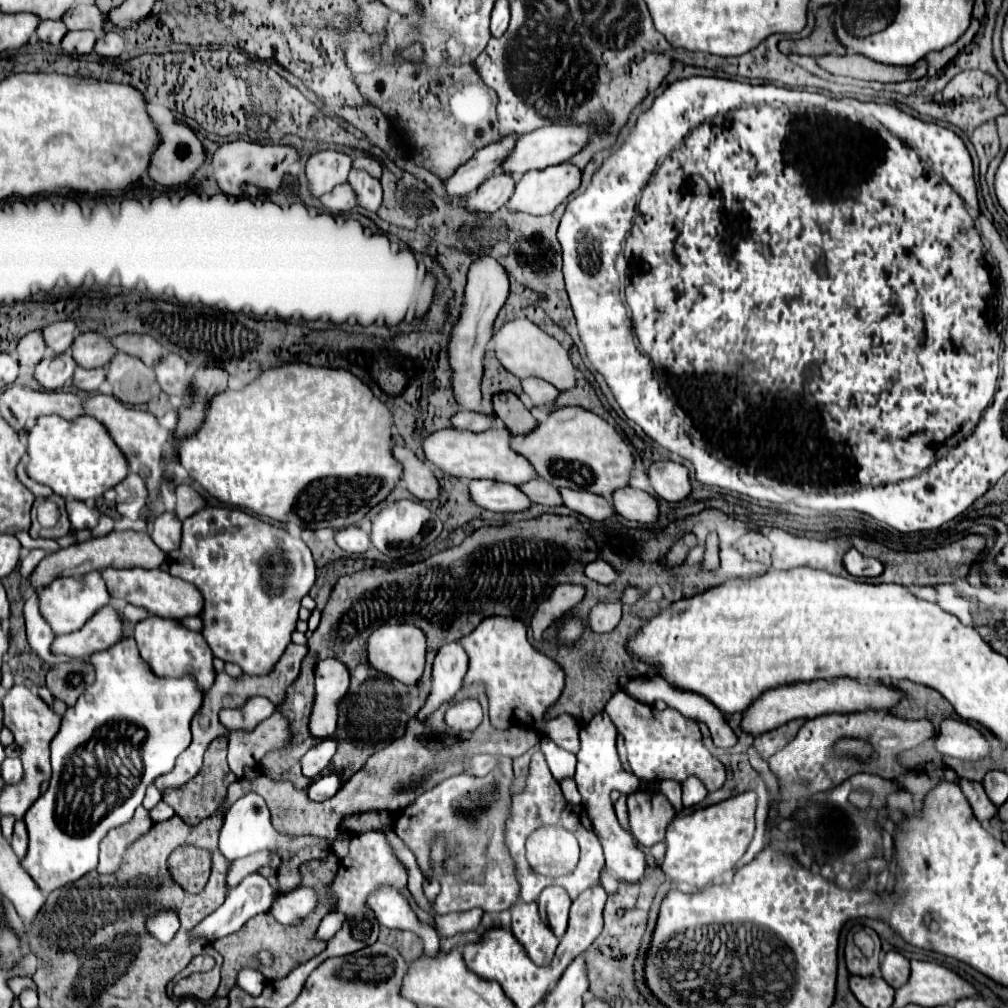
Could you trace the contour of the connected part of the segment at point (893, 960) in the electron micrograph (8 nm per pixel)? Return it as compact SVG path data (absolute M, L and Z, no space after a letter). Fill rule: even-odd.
M890 951L890 953L886 953L884 961L880 963L880 973L882 973L884 981L888 981L890 987L896 989L896 987L900 987L902 983L908 981L908 977L910 977L910 963L898 951Z

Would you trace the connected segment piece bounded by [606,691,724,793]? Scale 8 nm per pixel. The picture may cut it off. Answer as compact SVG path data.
M618 691L608 701L606 713L610 715L618 733L624 737L630 769L640 781L660 783L660 781L672 779L672 781L684 783L684 779L688 777L698 777L710 793L722 787L724 765L718 759L714 759L708 753L708 749L702 745L702 733L696 721L672 709L658 711L652 705L632 699L624 691Z

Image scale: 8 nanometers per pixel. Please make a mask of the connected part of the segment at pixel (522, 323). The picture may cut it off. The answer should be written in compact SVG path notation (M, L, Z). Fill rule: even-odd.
M526 317L506 321L494 335L494 349L496 349L496 359L500 361L500 365L506 371L510 371L512 375L516 375L518 379L540 377L540 379L552 383L558 391L570 389L576 383L578 371L570 363L566 349L554 337L544 333L540 327L536 327Z

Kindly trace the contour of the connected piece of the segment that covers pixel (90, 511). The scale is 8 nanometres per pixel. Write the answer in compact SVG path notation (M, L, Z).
M66 501L66 511L72 529L92 529L100 517L100 511L96 507L86 505L84 501Z

